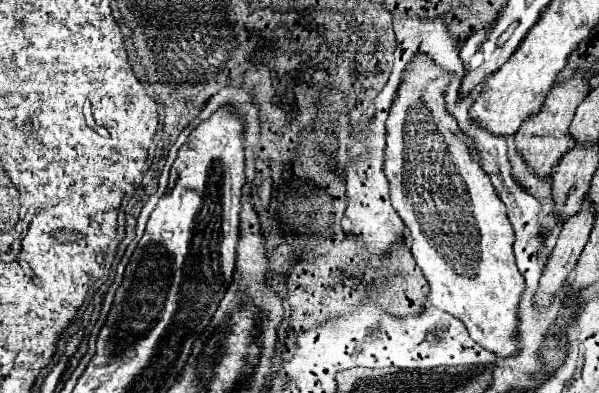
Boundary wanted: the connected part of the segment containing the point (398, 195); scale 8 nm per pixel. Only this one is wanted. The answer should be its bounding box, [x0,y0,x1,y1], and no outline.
[383,54,525,358]

